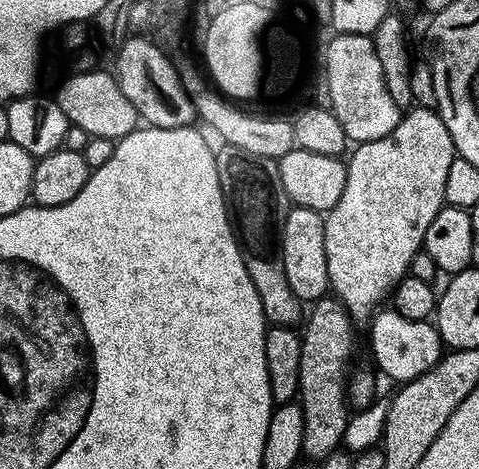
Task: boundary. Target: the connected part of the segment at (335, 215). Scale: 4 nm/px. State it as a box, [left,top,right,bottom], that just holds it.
[323,105,457,321]

